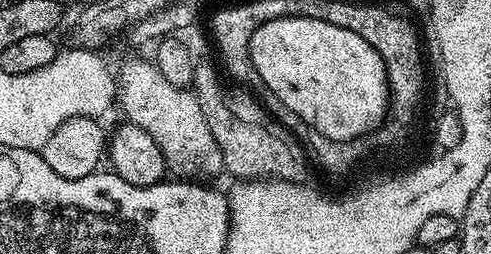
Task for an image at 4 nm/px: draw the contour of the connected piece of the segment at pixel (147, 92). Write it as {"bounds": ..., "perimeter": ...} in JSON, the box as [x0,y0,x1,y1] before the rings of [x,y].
{"bounds":[117,59,224,182],"perimeter":[[[150,59],[147,60],[131,60],[123,69],[117,72],[117,83],[118,83],[118,93],[117,93],[117,104],[118,107],[123,107],[123,112],[130,123],[141,126],[141,130],[149,130],[149,134],[153,137],[153,142],[157,142],[157,146],[161,146],[161,154],[165,158],[167,163],[168,173],[172,177],[178,178],[183,182],[211,182],[218,172],[222,173],[224,171],[223,159],[221,158],[221,146],[217,146],[217,138],[213,138],[213,130],[209,130],[209,122],[205,122],[205,114],[201,111],[201,102],[197,102],[194,91],[190,87],[178,88],[173,86],[173,82],[169,82],[165,79],[165,74],[161,74],[161,70],[154,62]]]}

